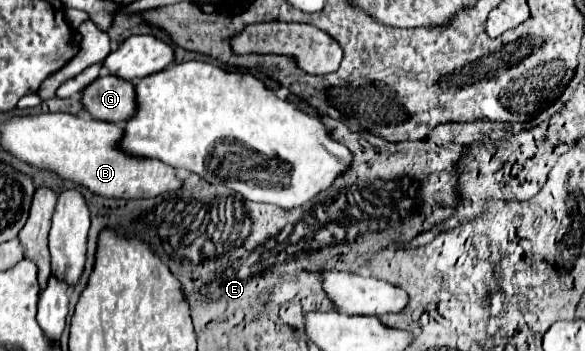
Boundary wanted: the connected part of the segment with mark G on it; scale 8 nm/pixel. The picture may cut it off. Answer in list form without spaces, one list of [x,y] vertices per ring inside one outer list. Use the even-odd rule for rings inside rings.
[[[101,75],[81,91],[83,109],[99,121],[123,123],[135,113],[133,83],[113,75]]]

